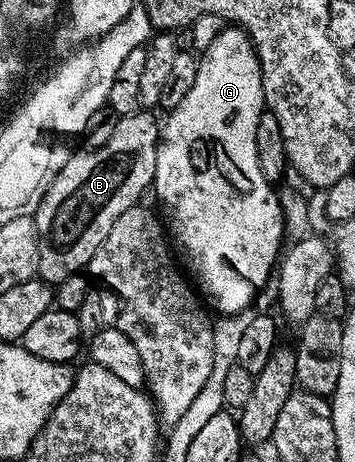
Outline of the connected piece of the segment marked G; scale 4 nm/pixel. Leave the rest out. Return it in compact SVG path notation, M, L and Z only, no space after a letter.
M225 26L221 30L221 34L217 34L217 38L213 38L213 42L209 42L209 46L202 49L198 61L197 79L193 81L189 94L185 94L181 106L172 108L166 113L167 121L165 119L162 121L153 187L162 210L164 208L175 219L171 228L169 224L169 232L173 240L173 235L175 235L175 240L179 243L180 250L183 251L183 260L187 263L188 268L186 271L190 273L193 280L193 275L195 275L194 283L197 285L198 291L206 297L209 304L209 299L211 299L210 307L212 309L215 307L216 313L222 314L224 317L232 317L236 313L250 309L260 289L273 276L273 269L276 267L281 256L281 249L284 247L282 208L279 205L278 195L273 191L269 181L261 174L261 166L257 162L257 122L265 111L265 101L263 98L263 71L259 65L259 56L255 52L255 45L251 43L251 37L238 26Z

